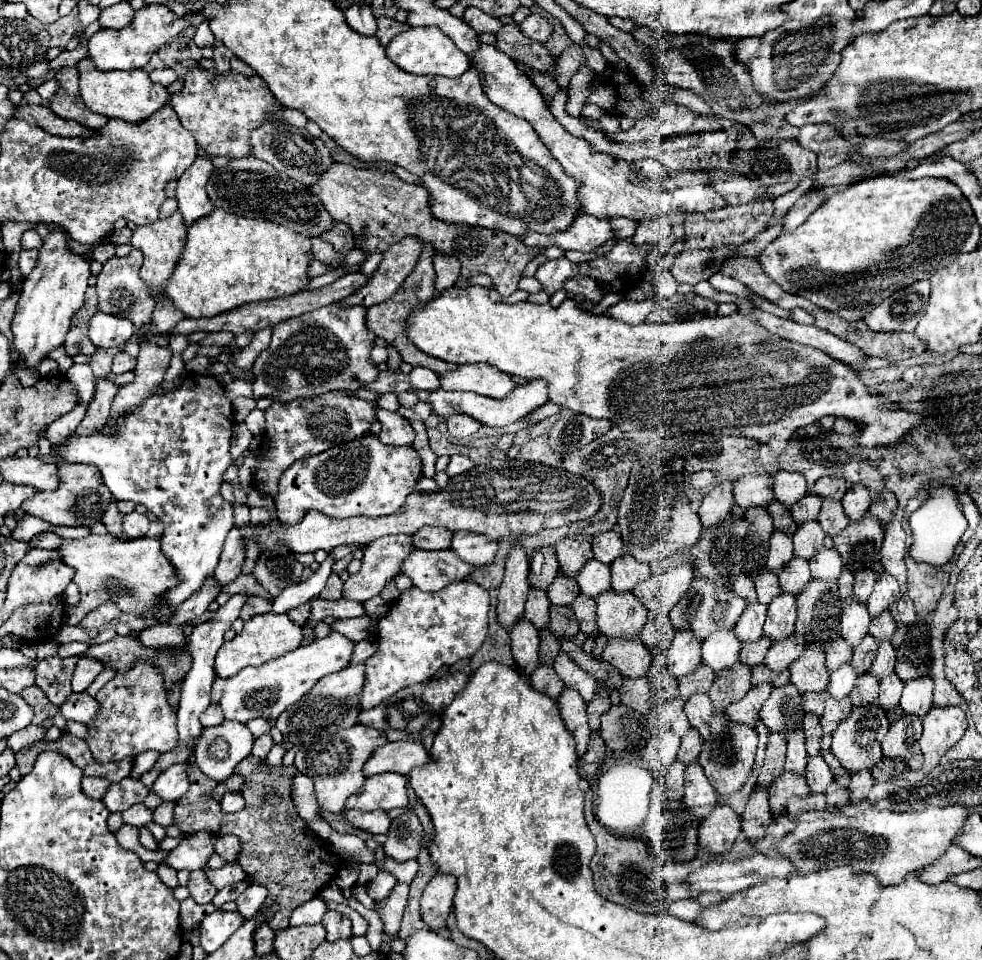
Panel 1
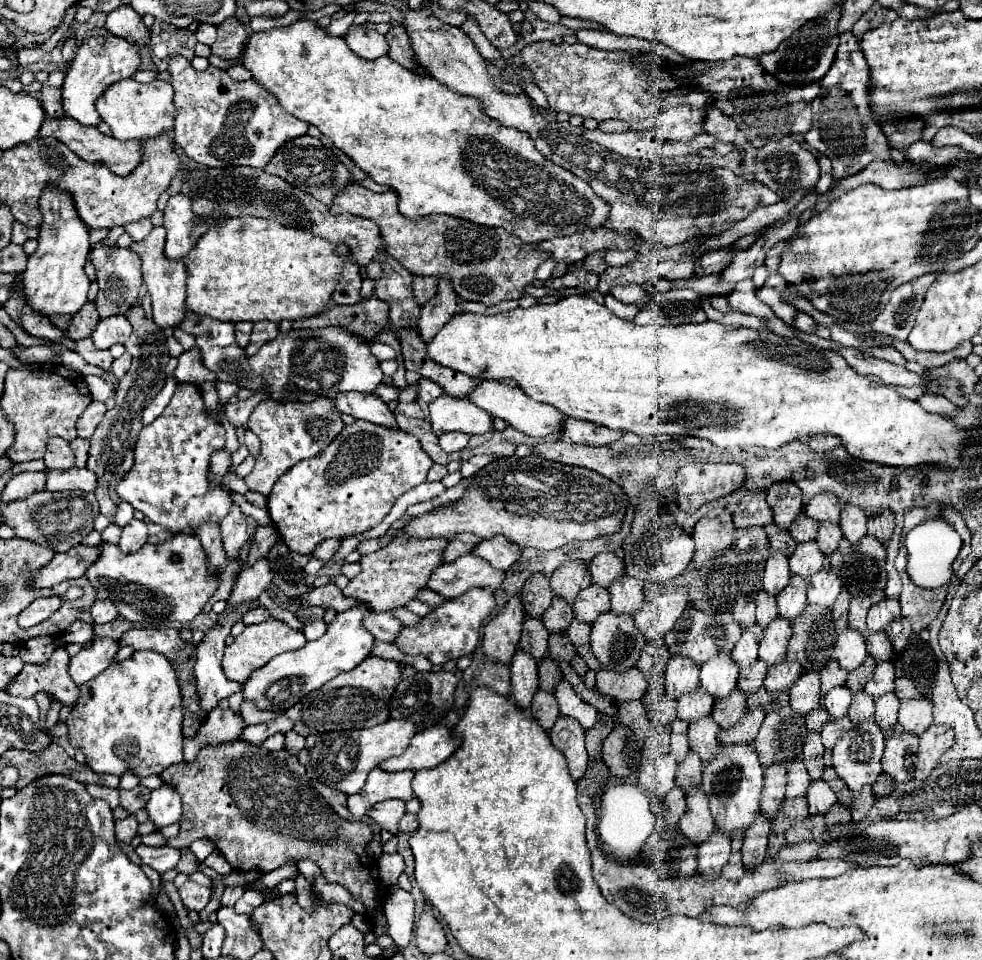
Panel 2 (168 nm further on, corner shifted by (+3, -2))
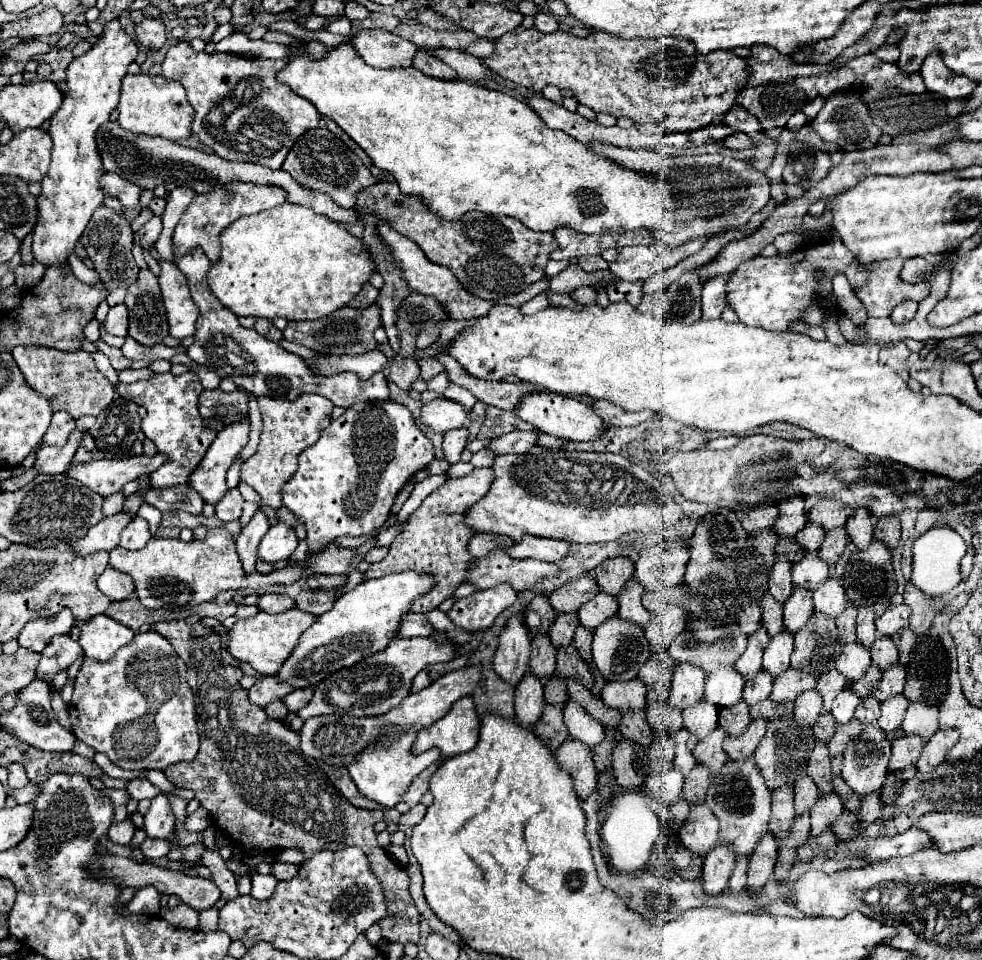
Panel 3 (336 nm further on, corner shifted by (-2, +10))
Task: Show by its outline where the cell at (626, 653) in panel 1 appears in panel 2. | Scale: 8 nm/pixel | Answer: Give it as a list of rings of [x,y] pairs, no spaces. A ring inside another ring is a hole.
[[[602,667],[596,673],[596,687],[600,693],[610,695],[612,699],[632,701],[632,699],[642,699],[646,691],[646,679],[636,667],[626,669],[624,673],[616,673],[612,669]]]

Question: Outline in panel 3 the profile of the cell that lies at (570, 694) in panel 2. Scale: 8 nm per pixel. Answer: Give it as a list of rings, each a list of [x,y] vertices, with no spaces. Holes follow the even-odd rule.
[[[569,701],[569,705],[565,705],[563,713],[565,713],[565,725],[569,729],[571,739],[581,741],[589,749],[597,747],[603,741],[605,729],[601,729],[601,725],[597,725],[597,721],[593,721],[581,709],[581,705],[575,705],[575,701]]]

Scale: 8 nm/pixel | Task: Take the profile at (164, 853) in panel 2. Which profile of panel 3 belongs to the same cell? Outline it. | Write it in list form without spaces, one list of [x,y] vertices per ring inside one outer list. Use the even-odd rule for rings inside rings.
[[[145,839],[141,843],[141,853],[145,855],[145,859],[159,859],[159,857],[165,857],[169,853],[171,845],[167,841],[161,841],[161,839]]]

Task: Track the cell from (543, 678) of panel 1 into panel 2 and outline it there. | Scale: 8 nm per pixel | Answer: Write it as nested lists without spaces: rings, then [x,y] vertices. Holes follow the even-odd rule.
[[[538,689],[538,691],[534,693],[534,699],[532,699],[532,705],[530,705],[530,711],[532,711],[532,715],[540,721],[540,725],[542,725],[546,731],[554,725],[556,717],[560,715],[554,693],[544,691],[544,689]]]

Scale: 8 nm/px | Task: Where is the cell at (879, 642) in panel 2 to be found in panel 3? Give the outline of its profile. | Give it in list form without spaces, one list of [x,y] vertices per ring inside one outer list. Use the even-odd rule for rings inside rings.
[[[879,635],[877,641],[871,645],[871,659],[873,659],[873,665],[877,665],[881,671],[895,665],[899,661],[899,655],[893,639]]]

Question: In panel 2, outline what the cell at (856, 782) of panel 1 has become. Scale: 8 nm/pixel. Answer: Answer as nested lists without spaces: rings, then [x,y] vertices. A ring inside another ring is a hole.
[[[866,785],[866,787],[854,797],[854,801],[852,801],[852,807],[850,807],[852,819],[854,819],[854,821],[866,819],[866,817],[868,817],[868,811],[870,811],[870,807],[872,807],[872,803],[874,803],[874,799],[876,799],[876,797],[874,797],[872,787]]]

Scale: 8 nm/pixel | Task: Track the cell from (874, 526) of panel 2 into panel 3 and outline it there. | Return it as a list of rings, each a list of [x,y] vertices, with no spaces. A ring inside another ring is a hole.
[[[883,517],[875,523],[875,539],[885,543],[885,547],[891,551],[899,543],[899,531],[901,531],[901,523],[897,517]]]

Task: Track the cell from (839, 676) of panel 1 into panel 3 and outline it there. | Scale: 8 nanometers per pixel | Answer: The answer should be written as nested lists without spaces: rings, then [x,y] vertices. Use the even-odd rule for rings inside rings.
[[[843,689],[835,701],[833,701],[833,709],[831,709],[831,715],[835,717],[837,723],[849,723],[853,721],[853,715],[855,715],[855,707],[861,703],[861,699],[851,691],[851,689]]]

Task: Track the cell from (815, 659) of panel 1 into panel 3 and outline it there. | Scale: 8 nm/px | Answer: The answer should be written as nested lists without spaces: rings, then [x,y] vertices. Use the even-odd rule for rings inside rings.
[[[809,691],[797,697],[793,715],[801,727],[813,727],[821,715],[821,695],[817,691]]]

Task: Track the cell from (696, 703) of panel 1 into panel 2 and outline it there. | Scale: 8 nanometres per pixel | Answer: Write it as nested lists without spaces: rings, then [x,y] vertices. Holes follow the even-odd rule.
[[[704,715],[704,717],[688,723],[690,749],[696,749],[696,753],[700,755],[704,765],[712,759],[712,753],[716,753],[718,731],[720,731],[720,727],[716,725],[716,721],[710,715]]]

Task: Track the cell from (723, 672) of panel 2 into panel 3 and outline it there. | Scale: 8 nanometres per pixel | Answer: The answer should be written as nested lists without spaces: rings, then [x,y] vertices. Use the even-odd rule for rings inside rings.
[[[721,667],[705,681],[705,701],[717,705],[719,709],[733,707],[741,701],[743,685],[743,677],[733,667]]]

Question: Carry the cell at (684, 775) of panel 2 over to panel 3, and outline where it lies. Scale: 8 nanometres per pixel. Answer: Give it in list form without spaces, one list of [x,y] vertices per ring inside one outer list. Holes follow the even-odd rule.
[[[695,765],[695,769],[685,779],[683,797],[689,801],[689,805],[699,805],[705,801],[707,787],[709,787],[709,769],[705,769],[705,765]]]

